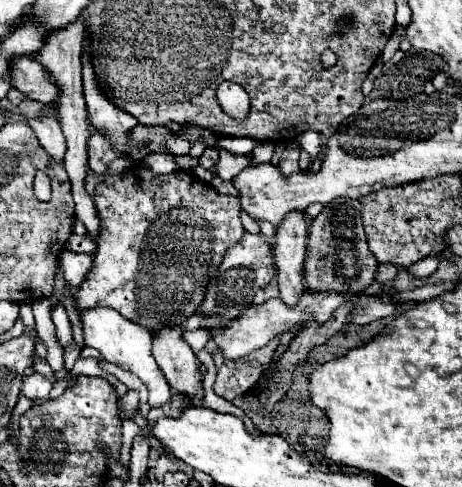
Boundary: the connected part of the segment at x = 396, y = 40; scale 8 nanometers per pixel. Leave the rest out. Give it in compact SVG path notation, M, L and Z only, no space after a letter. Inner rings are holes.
M392 36L388 42L386 42L386 46L384 46L384 52L382 52L382 60L386 62L386 60L390 60L398 50L400 50L400 36Z

